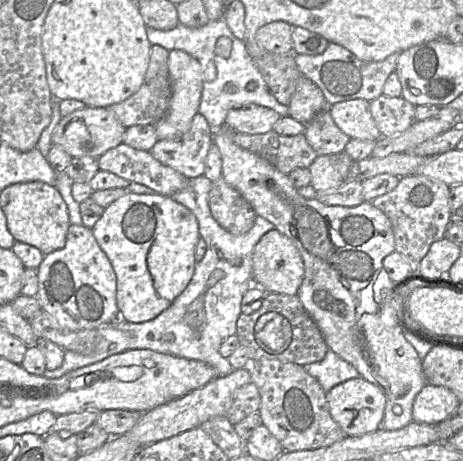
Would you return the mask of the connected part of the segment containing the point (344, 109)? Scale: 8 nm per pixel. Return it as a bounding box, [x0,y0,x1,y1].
[329,99,382,141]

